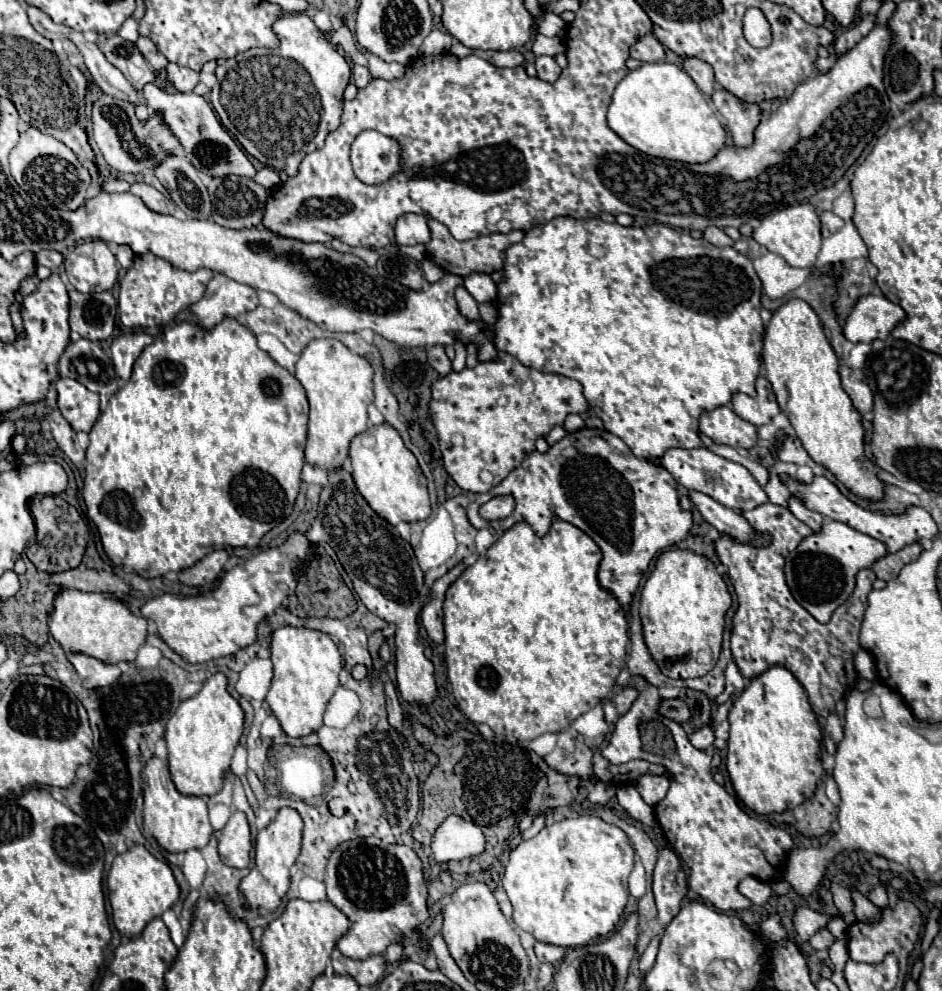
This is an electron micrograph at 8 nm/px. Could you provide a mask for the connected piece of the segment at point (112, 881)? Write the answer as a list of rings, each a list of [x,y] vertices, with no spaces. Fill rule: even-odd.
[[[135,844],[127,852],[115,856],[107,876],[107,888],[109,888],[111,910],[113,910],[111,912],[113,924],[121,934],[127,934],[129,938],[141,934],[147,922],[161,916],[179,898],[179,886],[175,882],[169,864],[157,860],[143,844]]]

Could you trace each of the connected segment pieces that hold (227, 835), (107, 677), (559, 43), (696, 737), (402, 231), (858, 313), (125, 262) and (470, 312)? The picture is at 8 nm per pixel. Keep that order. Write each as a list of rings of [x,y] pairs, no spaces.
[[[235,812],[219,836],[219,854],[227,866],[247,868],[251,858],[251,834],[243,812]]]
[[[67,652],[67,660],[75,666],[85,688],[101,688],[119,680],[121,670],[115,664],[105,664],[93,656],[81,652]]]
[[[537,34],[535,42],[533,42],[533,54],[535,56],[557,56],[565,52],[565,42],[561,38],[549,38],[549,36],[543,36],[543,34]]]
[[[703,726],[699,730],[693,730],[689,732],[689,742],[697,748],[697,750],[709,750],[711,744],[715,740],[715,734],[711,730],[711,726]]]
[[[403,214],[395,226],[395,238],[401,246],[427,244],[431,240],[431,232],[427,226],[425,214]]]
[[[863,296],[855,304],[843,326],[843,334],[851,342],[873,342],[891,336],[893,328],[905,320],[905,310],[883,296]]]
[[[119,246],[117,254],[115,254],[117,262],[123,266],[123,268],[129,268],[133,264],[133,250],[129,246]]]
[[[459,286],[459,288],[455,290],[455,300],[457,300],[457,304],[459,304],[459,312],[461,312],[467,320],[479,320],[477,302],[475,302],[475,298],[473,298],[463,286]]]

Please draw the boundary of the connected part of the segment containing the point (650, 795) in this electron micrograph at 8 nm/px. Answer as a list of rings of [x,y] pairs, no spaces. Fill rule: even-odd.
[[[641,776],[637,780],[635,788],[649,806],[655,806],[657,802],[663,800],[663,796],[669,788],[669,780],[667,780],[667,776]]]

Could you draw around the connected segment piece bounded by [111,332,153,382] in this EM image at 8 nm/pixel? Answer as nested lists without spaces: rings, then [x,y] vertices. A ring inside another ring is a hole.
[[[133,332],[133,334],[123,334],[117,336],[111,344],[111,360],[115,366],[115,372],[121,380],[129,380],[131,376],[131,368],[137,360],[137,356],[143,352],[145,346],[149,346],[153,342],[153,336],[145,334],[145,332]]]

